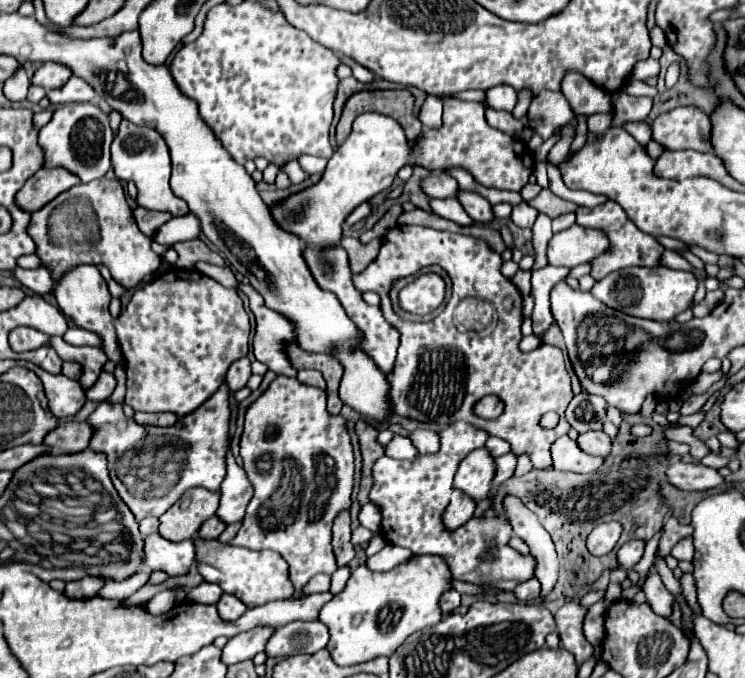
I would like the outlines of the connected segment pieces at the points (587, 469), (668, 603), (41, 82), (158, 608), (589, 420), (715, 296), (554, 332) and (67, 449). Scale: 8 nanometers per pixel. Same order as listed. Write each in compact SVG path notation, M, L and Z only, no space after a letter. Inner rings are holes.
M567 435L557 439L551 447L553 455L553 467L559 471L571 471L571 473L593 473L601 467L603 459L587 455L579 449L579 445L569 439Z
M655 569L649 571L647 579L645 579L645 585L643 585L643 591L647 595L647 603L651 605L651 609L657 613L657 615L673 615L673 603L675 603L675 595L669 593L659 577L659 573Z
M43 63L43 65L39 65L39 69L35 69L31 83L49 91L49 89L61 87L71 75L73 73L69 73L67 67L61 67L57 63Z
M161 591L161 593L157 593L155 597L151 597L147 603L145 603L145 609L149 611L149 613L153 613L153 615L159 615L159 613L165 613L165 611L169 611L173 605L175 605L175 601L177 599L183 599L185 597L185 591L181 591L181 593L171 593L171 591Z
M579 393L571 399L565 417L573 429L579 433L587 433L591 429L601 429L605 419L607 403L601 397L593 397L589 393Z
M721 289L707 292L705 298L697 305L692 307L694 317L704 317L708 315L721 301L723 301L724 292Z
M553 323L553 325L543 333L541 341L543 341L543 343L551 343L551 345L555 345L555 347L559 347L559 349L565 349L563 335L561 335L561 331L559 331L559 327L557 327L555 323Z
M59 421L57 427L45 435L43 445L57 453L77 453L89 445L89 435L91 427L87 423Z

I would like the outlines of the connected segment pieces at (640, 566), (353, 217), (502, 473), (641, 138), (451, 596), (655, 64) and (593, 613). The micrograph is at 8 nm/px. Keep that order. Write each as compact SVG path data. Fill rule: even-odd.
M661 529L657 534L654 535L652 539L650 539L647 542L641 561L639 561L639 563L637 563L635 567L633 567L633 570L638 572L640 576L644 576L652 567L655 557L655 552L657 550L657 546L659 544L659 540L662 534L663 534L663 529Z
M367 201L367 203L363 203L361 207L357 207L357 209L355 209L355 211L349 215L347 225L355 225L355 223L359 223L359 221L367 219L371 213L373 213L373 205Z
M505 453L501 457L495 459L495 477L493 477L493 483L491 483L491 491L489 491L489 501L493 499L493 493L499 489L501 481L507 481L513 471L515 471L515 465L517 465L517 457L513 453Z
M627 121L623 123L623 129L633 135L641 145L647 145L651 141L651 125L645 121Z
M455 589L447 591L447 593L441 597L441 611L443 611L443 615L447 615L447 613L453 611L453 609L457 609L459 605L461 605L461 595L459 595Z
M649 57L649 59L643 59L643 61L635 63L629 79L647 79L651 75L659 75L659 61Z
M599 599L597 603L593 603L593 605L587 609L587 615L585 615L585 621L583 621L585 637L587 637L587 641L589 641L593 647L601 645L601 641L603 641L603 637L605 637L603 613L605 613L605 599Z

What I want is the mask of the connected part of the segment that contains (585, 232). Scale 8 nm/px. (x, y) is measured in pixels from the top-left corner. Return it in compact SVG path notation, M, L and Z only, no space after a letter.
M573 225L551 237L547 257L551 265L575 267L601 255L605 247L609 247L609 240L603 233Z

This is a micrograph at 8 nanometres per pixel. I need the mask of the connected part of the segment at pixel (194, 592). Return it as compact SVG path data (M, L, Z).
M203 581L201 585L189 589L189 593L187 593L187 601L203 603L203 605L215 605L215 603L221 599L221 595L223 595L223 591L221 591L219 585Z

